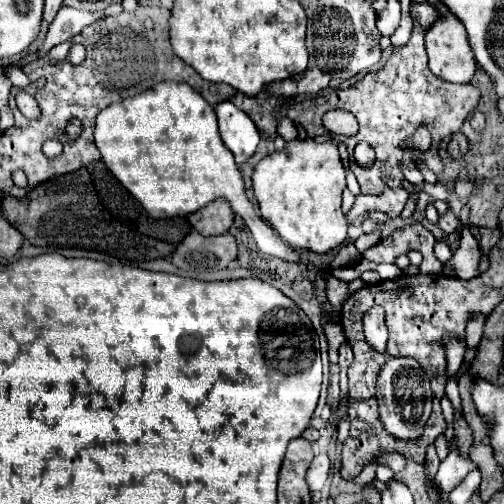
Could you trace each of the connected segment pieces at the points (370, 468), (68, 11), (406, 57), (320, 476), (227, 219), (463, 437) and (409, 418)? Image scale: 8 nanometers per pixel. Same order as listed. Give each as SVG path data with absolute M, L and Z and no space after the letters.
M371 462L364 468L364 470L353 480L357 484L367 484L371 483L375 478L375 472L377 469L377 462Z
M116 3L105 10L96 10L93 13L87 11L87 16L82 16L84 12L80 12L80 10L72 10L70 6L62 6L60 12L56 14L52 26L50 26L48 32L46 32L46 38L44 38L42 46L36 50L38 58L44 58L44 56L52 50L52 46L56 46L56 44L60 44L60 42L72 38L72 36L78 34L82 28L90 26L94 20L100 20L100 18L107 16L115 16L122 11L123 8L121 4Z
M414 24L410 42L402 48L396 48L388 64L382 70L374 72L372 76L364 76L354 88L346 88L342 94L342 110L348 110L350 114L354 114L360 124L358 134L348 136L344 140L348 154L350 154L352 172L358 172L352 160L352 148L360 140L366 140L376 152L376 162L372 170L362 172L364 176L356 176L362 192L380 194L386 186L390 188L400 186L404 176L398 170L398 162L402 154L406 152L404 148L400 148L402 140L408 140L410 136L414 136L418 126L426 126L432 136L430 152L434 152L442 138L460 130L464 118L478 106L478 100L480 100L480 92L476 86L472 84L450 86L448 82L432 76L432 72L428 70L428 62L426 62L424 30L420 28L420 24Z
M318 454L318 456L312 460L312 464L310 464L310 468L308 468L308 476L306 476L308 486L310 486L312 492L322 490L326 478L328 478L328 472L330 472L330 460L328 460L328 456L326 456L326 454Z
M224 198L214 200L212 204L200 208L198 212L188 216L188 222L202 236L218 236L224 234L234 220L234 214Z
M460 416L454 418L454 432L456 432L456 436L458 436L460 454L462 454L462 456L468 456L470 442L472 442L472 430L470 430L470 426L466 424L464 418L460 418Z
M388 358L378 376L378 402L380 402L380 420L384 428L396 438L418 438L422 428L432 412L432 390L430 380L416 360L408 358Z

